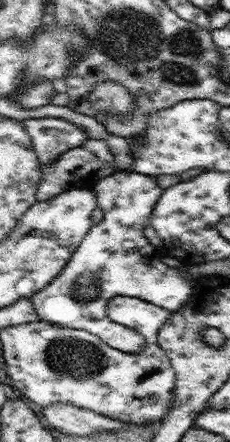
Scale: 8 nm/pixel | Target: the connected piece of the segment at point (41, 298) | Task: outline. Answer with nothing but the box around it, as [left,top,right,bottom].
[30,169,196,354]

